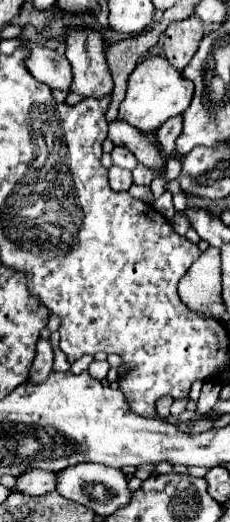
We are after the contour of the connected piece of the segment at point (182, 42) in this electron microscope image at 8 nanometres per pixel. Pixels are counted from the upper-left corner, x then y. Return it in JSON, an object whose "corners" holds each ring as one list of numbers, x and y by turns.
{"corners":[[196,16,172,22,166,28,164,54,178,72,182,72,186,64,192,60,202,36,204,36,204,26,202,26,202,20]]}

